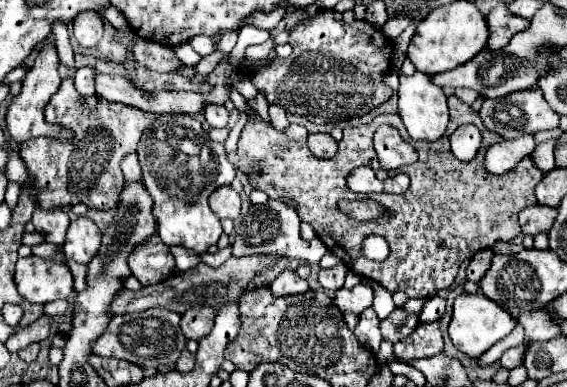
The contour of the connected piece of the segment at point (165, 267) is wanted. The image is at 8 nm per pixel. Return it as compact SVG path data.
M153 234L141 246L133 248L127 264L133 276L143 286L159 284L161 278L167 278L175 270L175 260L169 254L169 248L161 242L161 238L157 238L157 234Z

